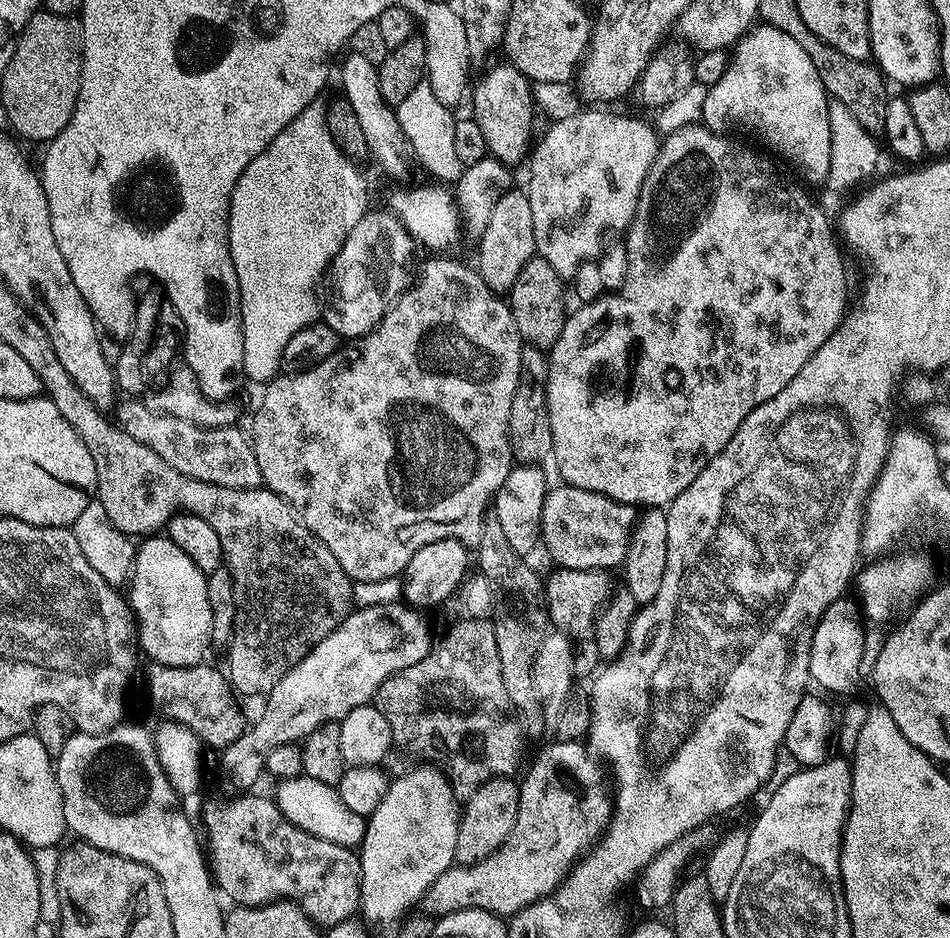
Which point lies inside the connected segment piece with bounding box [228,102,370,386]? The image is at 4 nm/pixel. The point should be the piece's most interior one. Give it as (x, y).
(296, 203)

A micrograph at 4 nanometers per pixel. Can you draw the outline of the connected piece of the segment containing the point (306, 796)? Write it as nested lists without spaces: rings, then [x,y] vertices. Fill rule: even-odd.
[[[301,774],[296,780],[283,781],[279,788],[278,807],[290,823],[306,830],[306,834],[314,834],[314,838],[326,838],[326,842],[359,849],[364,841],[365,817],[350,811],[333,785]]]

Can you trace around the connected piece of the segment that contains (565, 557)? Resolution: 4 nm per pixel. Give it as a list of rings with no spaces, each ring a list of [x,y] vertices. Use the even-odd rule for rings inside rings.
[[[563,482],[549,487],[548,497],[540,511],[540,534],[543,547],[548,547],[548,552],[557,560],[561,568],[570,570],[605,570],[618,569],[625,563],[628,547],[632,542],[632,534],[638,527],[638,512],[633,505],[623,504],[609,496],[603,496],[590,490],[575,488]]]

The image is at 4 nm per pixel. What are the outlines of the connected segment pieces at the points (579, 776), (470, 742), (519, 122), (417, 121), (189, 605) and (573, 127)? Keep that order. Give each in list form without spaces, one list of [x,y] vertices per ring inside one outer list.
[[[556,740],[551,743],[533,758],[524,780],[519,781],[518,822],[514,822],[510,838],[506,838],[499,850],[479,864],[456,864],[438,874],[438,878],[434,878],[434,886],[430,886],[422,901],[423,911],[427,915],[439,918],[463,908],[481,908],[498,917],[511,918],[541,903],[542,898],[551,897],[564,884],[577,861],[605,835],[609,827],[607,824],[612,820],[612,800],[604,789],[604,780],[591,754],[578,740]]]
[[[460,618],[460,621],[441,640],[439,637],[433,643],[432,648],[426,654],[426,658],[422,658],[422,662],[414,662],[414,666],[406,666],[406,670],[398,670],[398,674],[394,674],[390,678],[386,678],[386,682],[382,682],[382,686],[374,697],[374,705],[389,723],[392,743],[396,752],[397,750],[405,752],[410,759],[418,760],[414,762],[423,762],[425,765],[435,766],[452,781],[453,785],[460,787],[461,784],[462,787],[469,788],[469,790],[475,790],[480,785],[488,783],[489,780],[511,777],[512,771],[516,768],[516,763],[520,760],[520,747],[526,743],[525,737],[522,735],[520,718],[516,715],[510,698],[506,694],[506,685],[502,682],[502,662],[498,662],[496,635],[491,623],[484,618]]]
[[[501,62],[501,64],[496,64],[492,69],[489,70],[488,73],[485,74],[484,77],[481,78],[480,81],[475,81],[474,87],[470,92],[470,102],[472,98],[472,112],[470,112],[471,119],[474,119],[478,122],[478,127],[482,130],[482,135],[486,137],[486,146],[488,147],[488,155],[493,156],[494,159],[500,160],[503,164],[514,166],[515,163],[524,155],[524,157],[529,153],[530,144],[528,146],[528,142],[532,138],[532,108],[534,112],[534,88],[533,85],[523,76],[520,72],[519,68],[515,68],[513,64],[509,64],[507,62]]]
[[[423,80],[405,101],[396,106],[395,113],[403,139],[407,145],[409,142],[417,160],[433,175],[431,177],[442,184],[456,183],[464,167],[455,152],[454,126],[457,119],[453,109],[441,104],[431,86]]]
[[[152,534],[139,541],[130,577],[130,607],[138,625],[138,644],[149,661],[175,668],[201,663],[212,639],[208,577],[167,535]]]
[[[581,110],[575,112],[570,118],[562,118],[555,121],[551,127],[553,128],[545,134],[537,148],[535,145],[535,148],[531,151],[530,159],[532,158],[532,165],[528,168],[526,191],[530,198],[530,211],[534,214],[534,242],[536,243],[536,251],[542,258],[546,258],[546,262],[550,262],[550,266],[554,266],[554,270],[558,270],[561,280],[568,282],[575,277],[576,273],[585,264],[595,261],[605,251],[604,232],[610,231],[611,228],[627,230],[631,227],[632,220],[636,217],[636,207],[640,201],[640,191],[644,186],[644,179],[648,177],[648,172],[652,169],[652,164],[660,153],[662,140],[659,135],[656,137],[655,130],[646,121],[635,120],[632,116],[615,116],[612,112],[587,112],[587,110]]]

